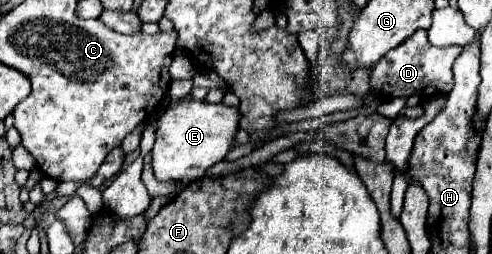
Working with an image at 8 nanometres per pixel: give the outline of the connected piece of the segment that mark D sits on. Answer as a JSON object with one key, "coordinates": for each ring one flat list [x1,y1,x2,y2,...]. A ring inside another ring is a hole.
{"coordinates":[[417,30,417,34,409,38,409,42,403,42,401,46,397,46,397,50,385,54,385,58,381,58,381,62,371,68,371,76,369,76,371,90,377,90,383,100,397,96,407,98,413,94,427,94,427,96,449,94,453,88,451,66,459,52,461,48,457,46,449,46,449,48,429,46,429,40,425,38,425,30]]}

